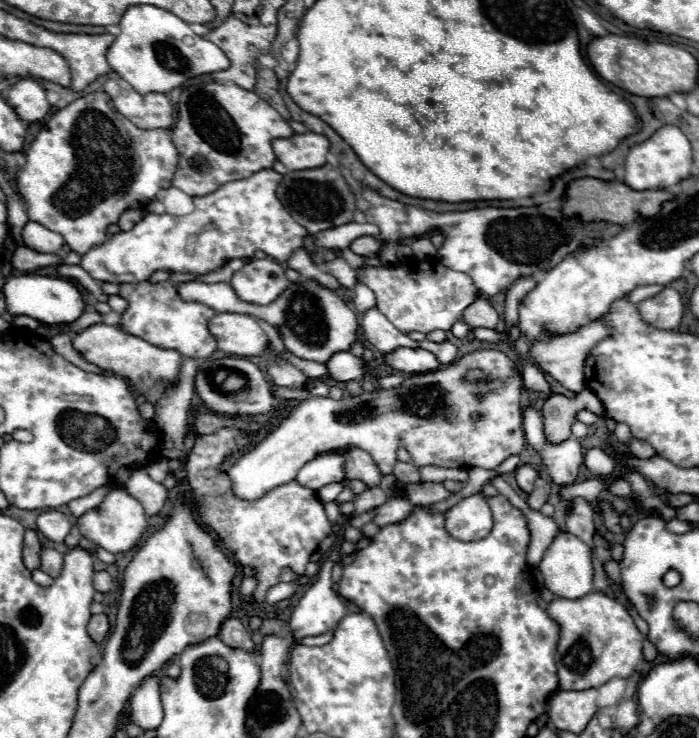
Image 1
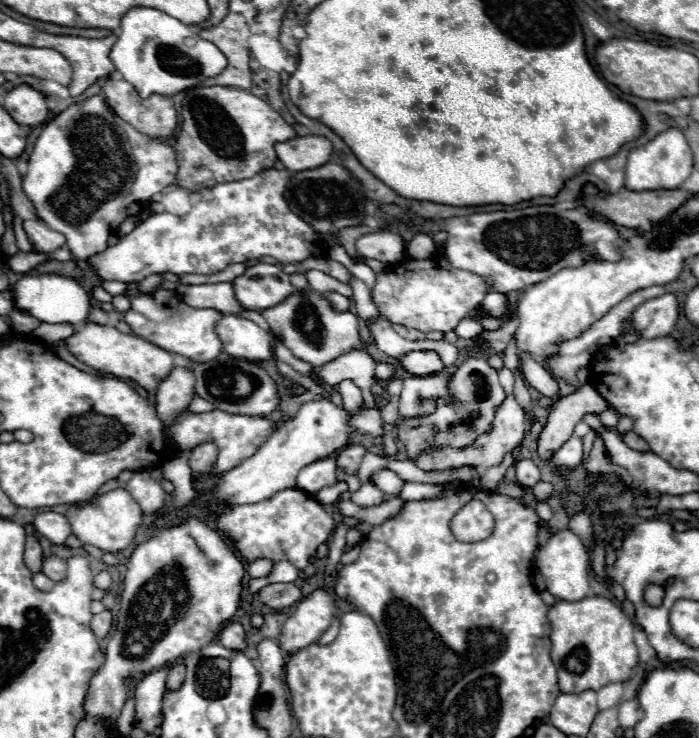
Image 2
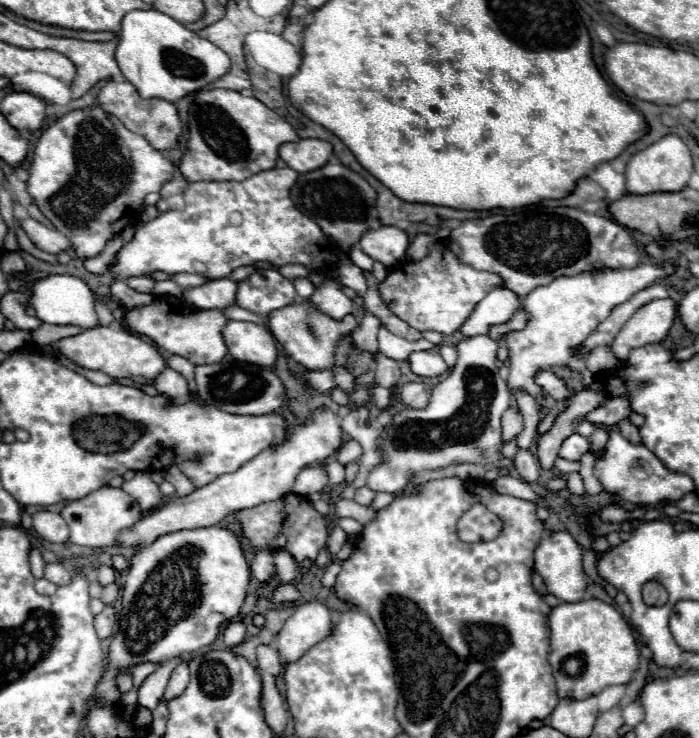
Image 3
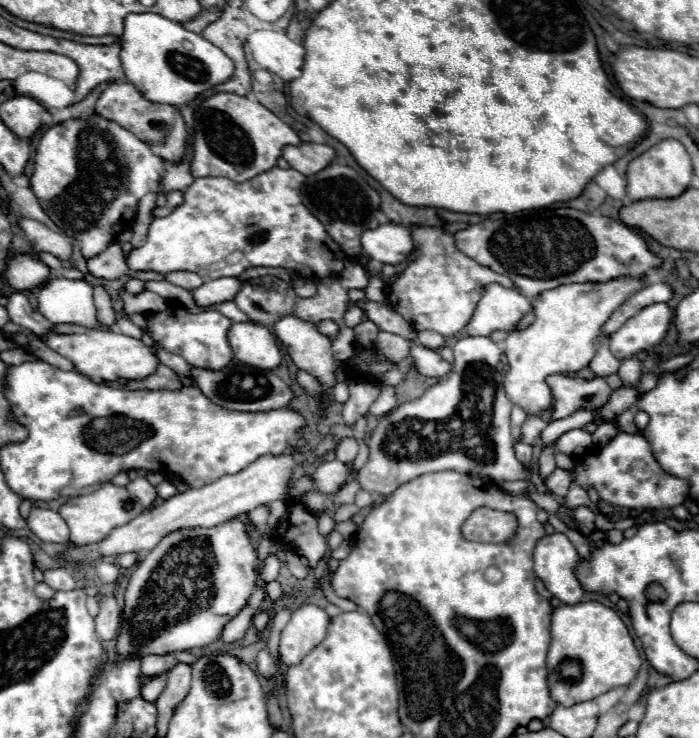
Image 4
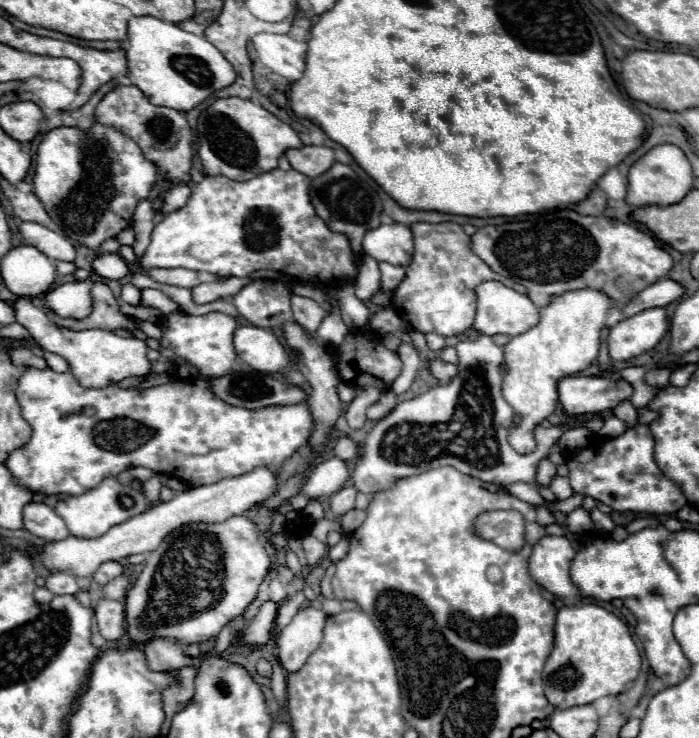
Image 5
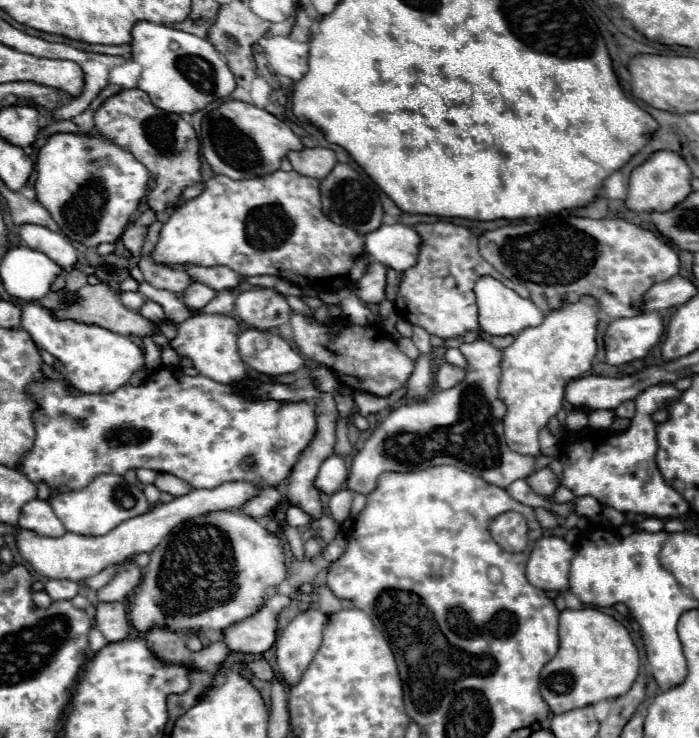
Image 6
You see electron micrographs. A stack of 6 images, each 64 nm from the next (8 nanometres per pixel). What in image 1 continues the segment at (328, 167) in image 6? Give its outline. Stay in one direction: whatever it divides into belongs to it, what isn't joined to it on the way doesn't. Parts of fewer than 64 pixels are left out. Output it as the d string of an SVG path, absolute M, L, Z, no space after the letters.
M314 132L294 134L292 138L278 138L272 142L272 146L276 158L288 170L318 168L320 164L326 164L326 154L330 150L328 138Z

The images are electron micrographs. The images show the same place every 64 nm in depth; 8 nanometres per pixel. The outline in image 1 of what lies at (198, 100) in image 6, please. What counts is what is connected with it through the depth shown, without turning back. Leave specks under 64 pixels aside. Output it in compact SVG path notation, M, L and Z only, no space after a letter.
M130 6L120 20L120 30L120 36L108 48L106 58L112 70L118 72L138 94L168 94L190 78L226 70L230 64L216 44L196 36L186 22L156 6Z

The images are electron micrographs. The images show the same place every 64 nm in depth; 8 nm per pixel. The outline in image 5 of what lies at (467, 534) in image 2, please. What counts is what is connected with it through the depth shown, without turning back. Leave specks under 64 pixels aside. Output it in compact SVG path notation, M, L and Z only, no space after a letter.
M500 510L500 512L484 512L476 518L476 532L498 544L504 550L518 552L524 548L524 516L516 510Z

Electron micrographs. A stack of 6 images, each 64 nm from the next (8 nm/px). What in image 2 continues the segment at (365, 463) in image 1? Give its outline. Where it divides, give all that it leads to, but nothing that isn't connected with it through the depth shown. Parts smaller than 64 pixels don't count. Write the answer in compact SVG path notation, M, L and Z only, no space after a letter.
M348 444L348 446L344 446L344 448L338 452L336 462L338 462L338 466L340 466L344 472L354 474L354 472L358 470L358 466L360 466L360 460L362 460L364 452L366 452L366 450L364 450L360 444Z

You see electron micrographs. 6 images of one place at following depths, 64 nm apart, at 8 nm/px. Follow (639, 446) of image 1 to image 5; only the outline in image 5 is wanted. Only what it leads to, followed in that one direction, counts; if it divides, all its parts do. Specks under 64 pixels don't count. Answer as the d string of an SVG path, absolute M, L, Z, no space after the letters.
M630 400L620 402L612 412L614 412L614 416L618 416L620 420L624 420L628 426L632 426L632 424L636 422L636 418L638 418L638 412L636 412L636 408L632 406Z

